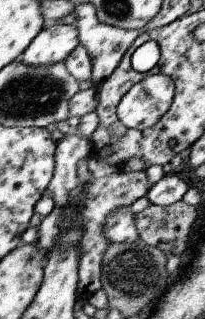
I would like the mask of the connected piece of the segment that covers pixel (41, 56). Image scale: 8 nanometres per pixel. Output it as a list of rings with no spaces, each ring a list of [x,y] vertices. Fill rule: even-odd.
[[[74,24],[44,27],[20,59],[30,66],[44,66],[65,61],[66,57],[80,44],[79,34]]]

